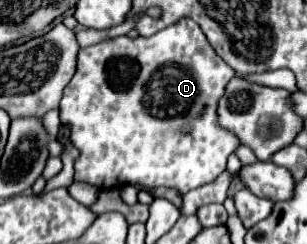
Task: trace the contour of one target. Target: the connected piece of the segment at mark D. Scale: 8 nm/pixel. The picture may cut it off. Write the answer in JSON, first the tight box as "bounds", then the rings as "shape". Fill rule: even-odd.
{"bounds":[59,17,239,193],"shape":[[[183,17],[151,37],[115,37],[81,49],[77,73],[65,87],[59,107],[61,123],[71,127],[71,143],[79,149],[75,181],[85,181],[99,189],[123,187],[125,183],[141,183],[145,187],[163,185],[175,187],[181,193],[215,181],[225,171],[227,157],[239,147],[239,139],[215,123],[217,101],[233,75],[235,71],[213,51],[201,27],[191,17]]]}

